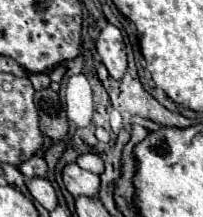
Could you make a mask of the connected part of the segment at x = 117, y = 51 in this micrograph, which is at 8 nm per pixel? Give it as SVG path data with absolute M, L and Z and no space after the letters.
M106 23L98 35L96 41L96 53L100 61L106 65L108 73L114 79L122 79L126 71L126 51L124 51L124 39L118 27L112 23Z

